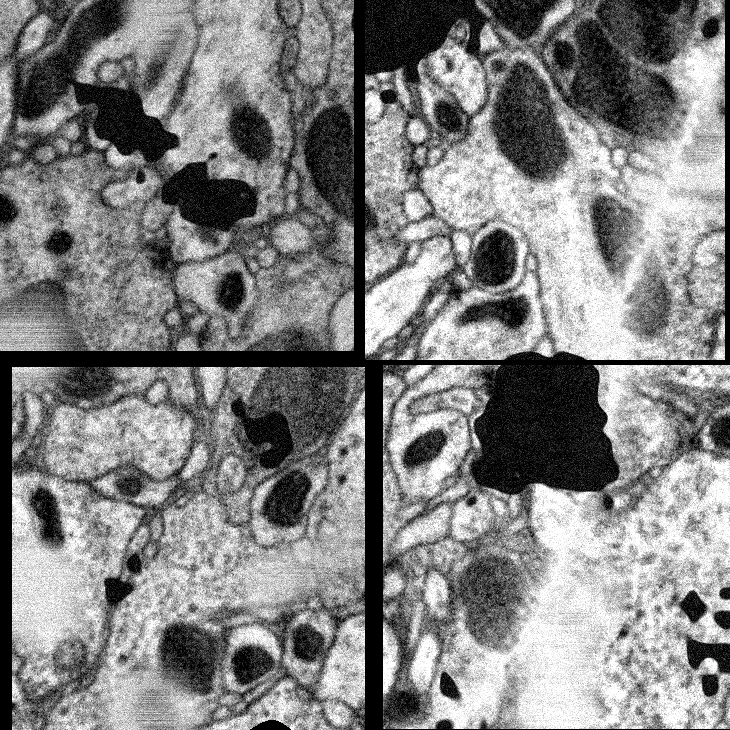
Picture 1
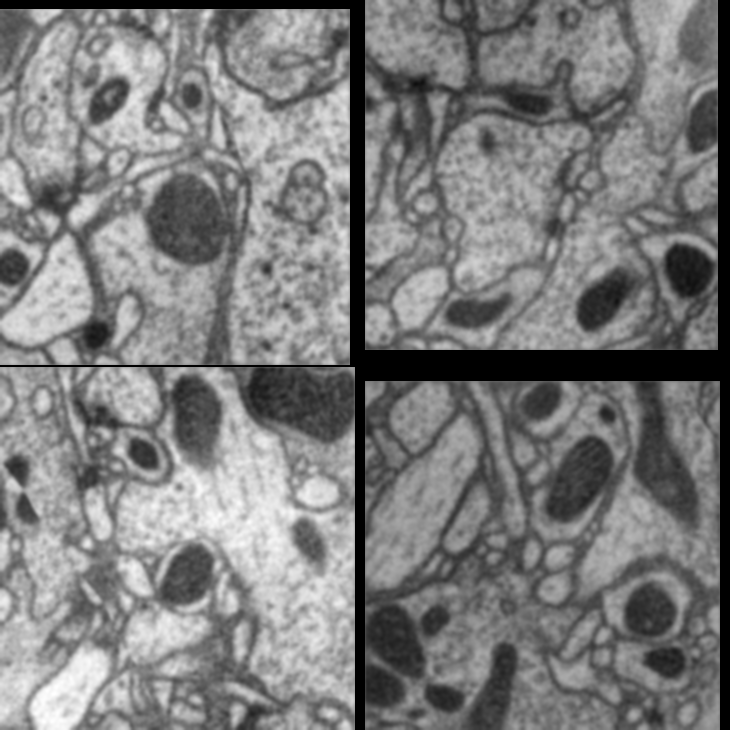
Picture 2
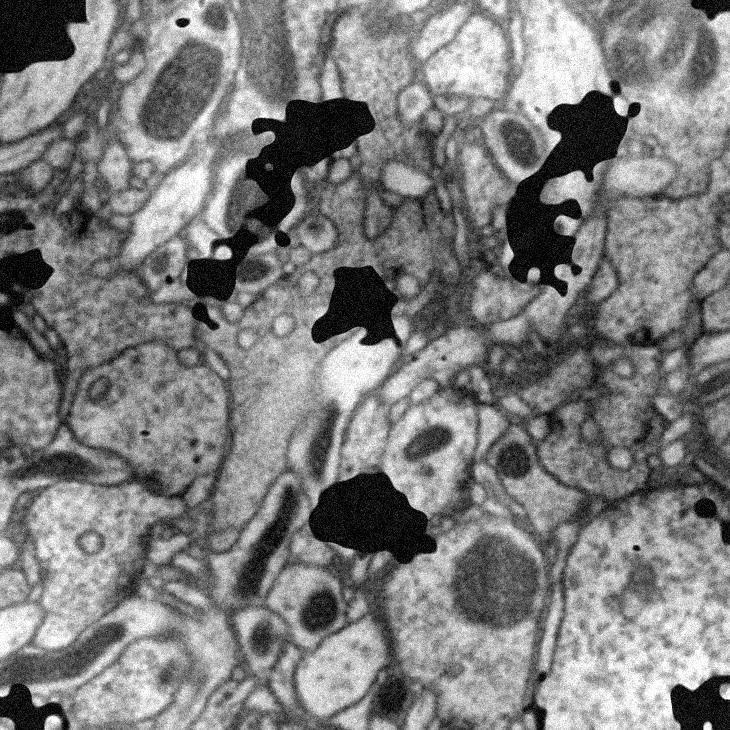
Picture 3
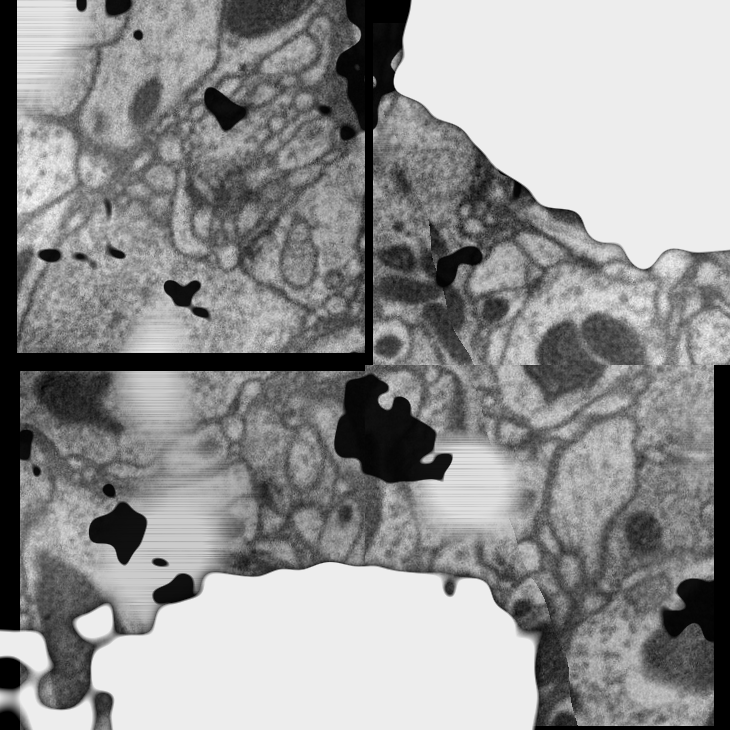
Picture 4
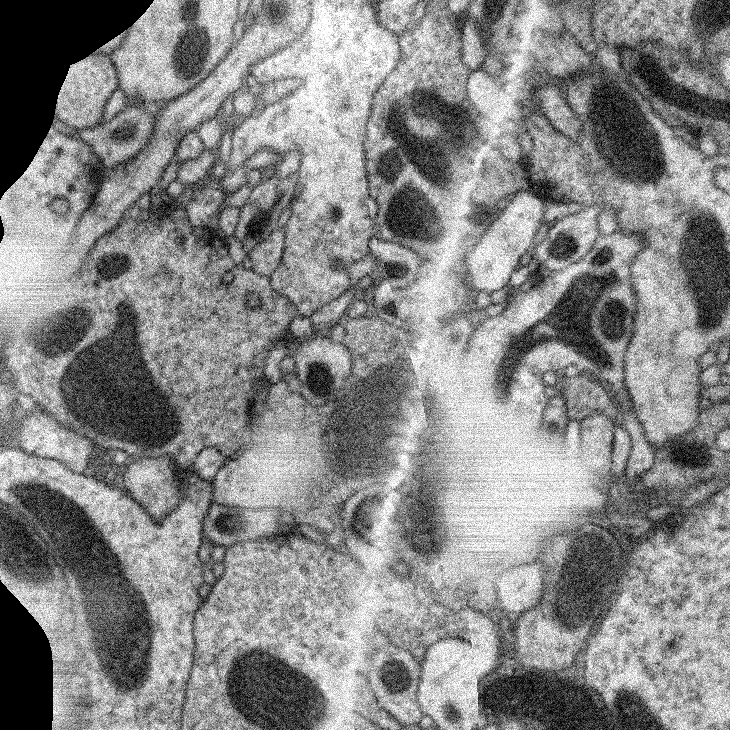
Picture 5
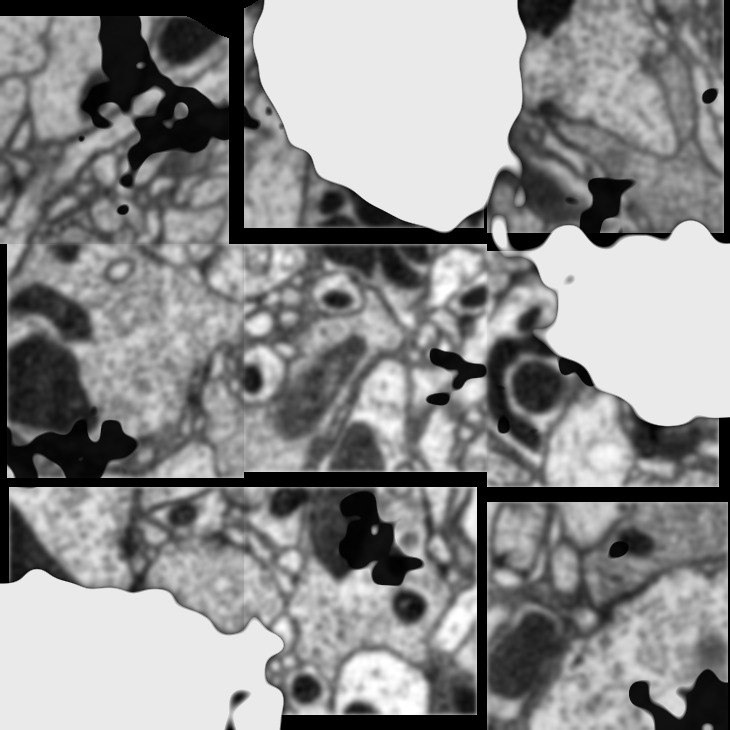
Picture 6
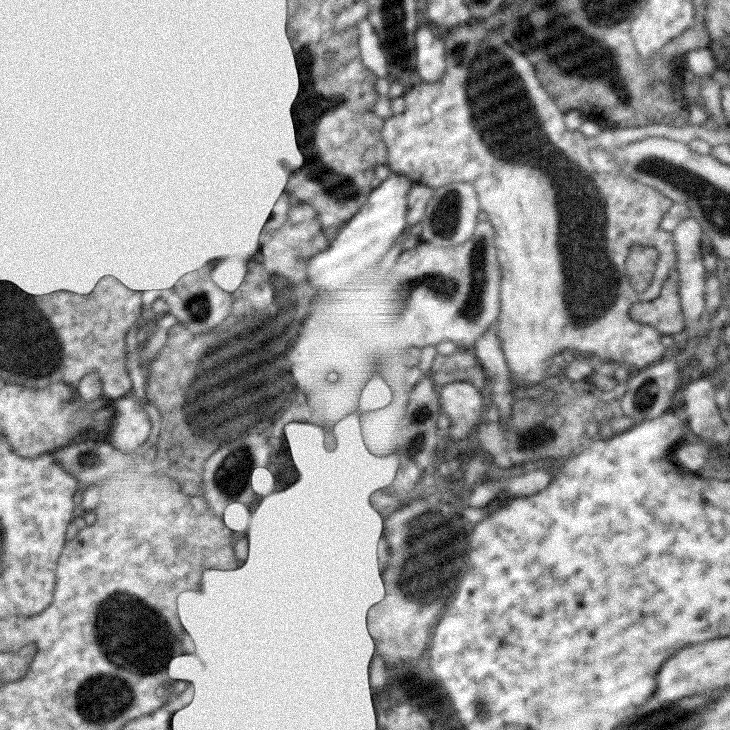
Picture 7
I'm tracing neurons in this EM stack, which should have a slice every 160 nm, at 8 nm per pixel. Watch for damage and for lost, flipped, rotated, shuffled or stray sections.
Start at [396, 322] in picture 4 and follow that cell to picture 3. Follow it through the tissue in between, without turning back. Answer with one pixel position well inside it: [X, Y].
[317, 234]

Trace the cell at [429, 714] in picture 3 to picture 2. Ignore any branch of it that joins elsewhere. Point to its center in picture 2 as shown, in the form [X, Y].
[129, 313]

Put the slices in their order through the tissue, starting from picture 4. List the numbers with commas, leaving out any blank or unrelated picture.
4, 6, 5, 7, 1, 2, 3

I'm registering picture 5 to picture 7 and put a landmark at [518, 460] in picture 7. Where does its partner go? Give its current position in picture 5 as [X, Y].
[657, 477]

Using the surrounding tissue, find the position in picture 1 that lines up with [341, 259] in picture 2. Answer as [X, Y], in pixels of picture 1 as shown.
[662, 657]

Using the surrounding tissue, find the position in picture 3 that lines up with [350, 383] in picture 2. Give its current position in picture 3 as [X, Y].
[705, 66]

